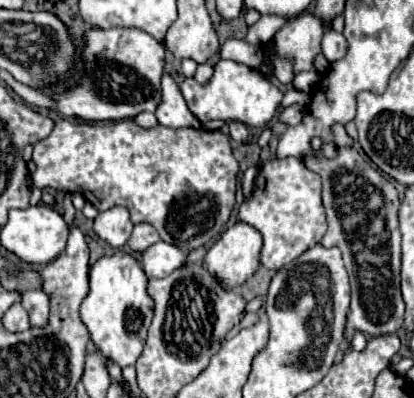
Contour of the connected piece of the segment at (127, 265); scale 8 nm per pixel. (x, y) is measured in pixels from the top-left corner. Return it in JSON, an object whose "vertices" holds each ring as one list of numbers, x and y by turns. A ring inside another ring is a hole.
{"vertices":[[116,251,110,257,100,257,92,265,88,279,90,293,80,305,80,317,90,331,90,339,104,357,116,361,120,367,134,365,142,353,144,339,154,313,154,301,146,293,146,273,130,253]]}

